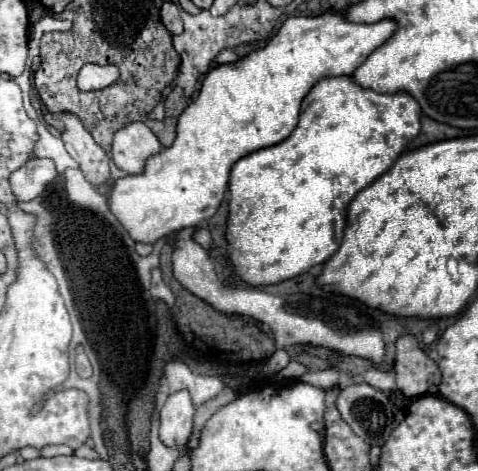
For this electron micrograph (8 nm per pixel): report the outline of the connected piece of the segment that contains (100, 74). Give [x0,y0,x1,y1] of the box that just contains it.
[78,64,118,91]

